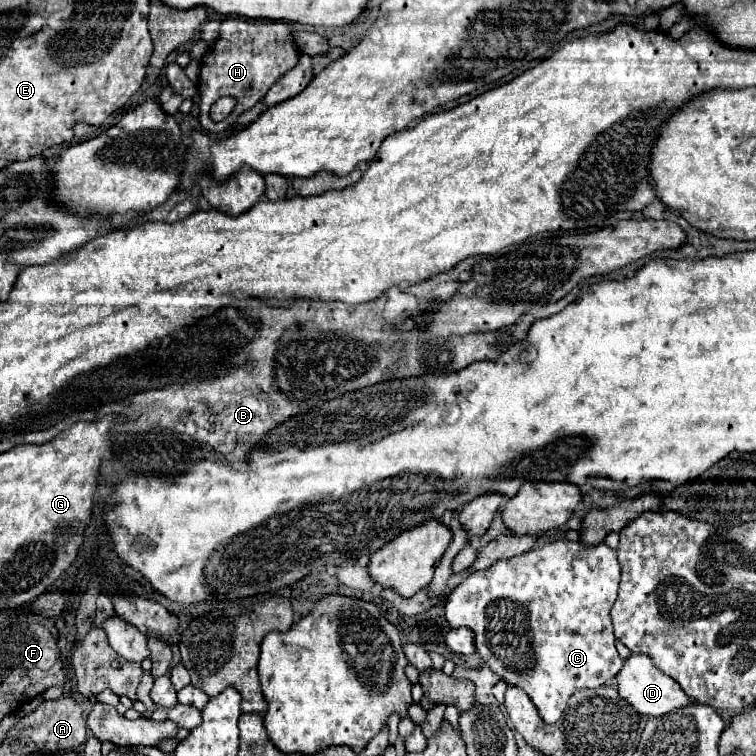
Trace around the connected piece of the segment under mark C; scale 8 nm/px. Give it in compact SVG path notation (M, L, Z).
M559 539L519 557L501 559L485 571L471 573L451 591L445 603L445 617L449 627L471 629L475 633L475 649L489 669L505 683L521 687L539 709L543 721L555 723L577 689L597 689L611 681L623 667L615 649L609 615L617 599L619 579L621 565L615 549L605 543L587 547L583 543Z

